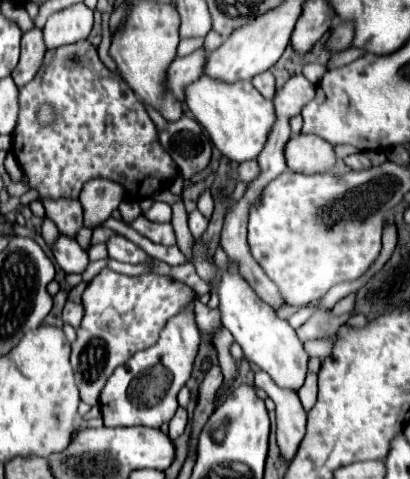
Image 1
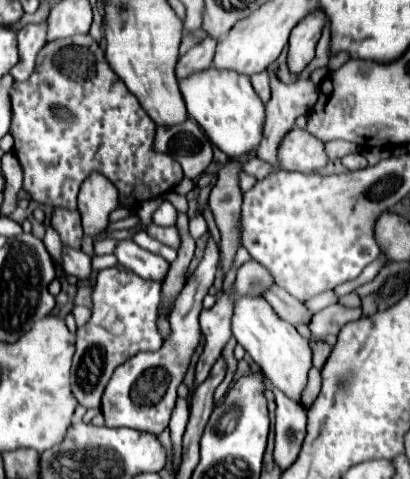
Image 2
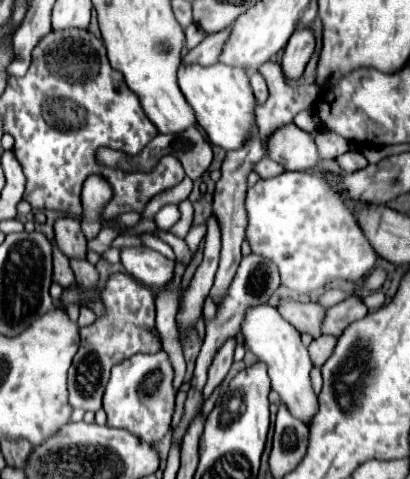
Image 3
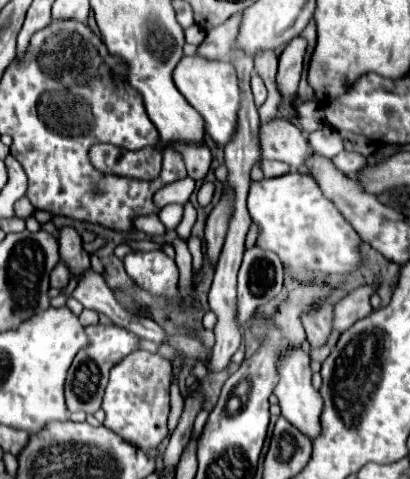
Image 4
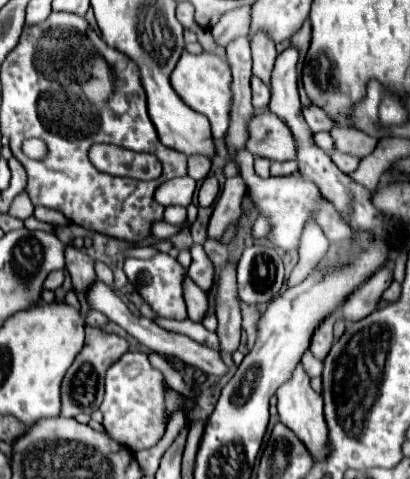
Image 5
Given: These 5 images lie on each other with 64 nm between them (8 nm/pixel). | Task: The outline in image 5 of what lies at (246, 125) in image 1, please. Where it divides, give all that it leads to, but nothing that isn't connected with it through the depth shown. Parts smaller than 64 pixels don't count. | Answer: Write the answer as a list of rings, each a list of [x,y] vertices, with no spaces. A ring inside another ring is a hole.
[[[182,52],[176,68],[172,70],[170,76],[170,84],[174,88],[174,92],[196,112],[204,114],[210,124],[212,124],[212,134],[216,140],[224,138],[226,130],[228,130],[228,116],[230,116],[230,102],[232,102],[232,94],[230,94],[230,66],[220,60],[214,54],[202,52],[198,56],[190,54],[190,52]]]

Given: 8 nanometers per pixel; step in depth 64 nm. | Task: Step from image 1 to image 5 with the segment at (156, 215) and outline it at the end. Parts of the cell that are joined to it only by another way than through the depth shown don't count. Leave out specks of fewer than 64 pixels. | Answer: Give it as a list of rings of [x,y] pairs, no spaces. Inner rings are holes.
[[[168,206],[164,212],[164,220],[170,224],[180,224],[186,220],[186,208],[184,206]]]

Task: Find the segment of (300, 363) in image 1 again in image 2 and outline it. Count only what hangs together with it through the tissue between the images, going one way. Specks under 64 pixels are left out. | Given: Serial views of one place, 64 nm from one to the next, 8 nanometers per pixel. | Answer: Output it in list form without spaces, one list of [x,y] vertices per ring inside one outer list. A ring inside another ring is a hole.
[[[248,296],[236,300],[232,332],[238,344],[242,344],[244,350],[250,354],[250,358],[262,368],[272,386],[290,396],[290,400],[300,402],[300,406],[308,410],[308,406],[302,402],[302,392],[308,382],[308,370],[312,368],[312,352],[308,340],[304,340],[292,324],[284,322],[264,298],[248,298]]]

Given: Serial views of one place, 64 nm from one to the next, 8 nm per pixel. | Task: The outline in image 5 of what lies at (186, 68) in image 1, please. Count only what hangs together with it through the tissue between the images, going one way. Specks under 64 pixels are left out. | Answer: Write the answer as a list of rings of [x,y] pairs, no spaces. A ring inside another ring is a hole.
[[[236,8],[232,12],[226,12],[218,24],[212,28],[212,36],[220,46],[226,46],[228,42],[232,42],[236,36],[246,36],[250,30],[250,10],[248,8]]]

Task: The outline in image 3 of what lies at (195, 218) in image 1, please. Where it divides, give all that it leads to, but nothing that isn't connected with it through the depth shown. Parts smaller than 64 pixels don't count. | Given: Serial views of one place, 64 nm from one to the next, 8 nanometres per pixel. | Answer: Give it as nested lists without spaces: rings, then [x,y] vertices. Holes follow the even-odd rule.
[[[204,224],[190,228],[190,232],[188,232],[188,236],[186,236],[186,244],[188,244],[188,248],[190,248],[192,252],[198,250],[198,244],[202,242],[204,234],[206,234],[206,226],[204,226]]]

